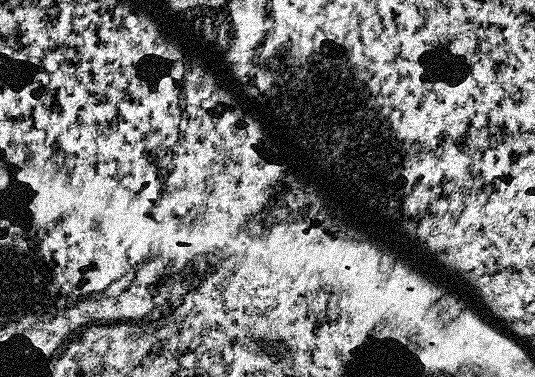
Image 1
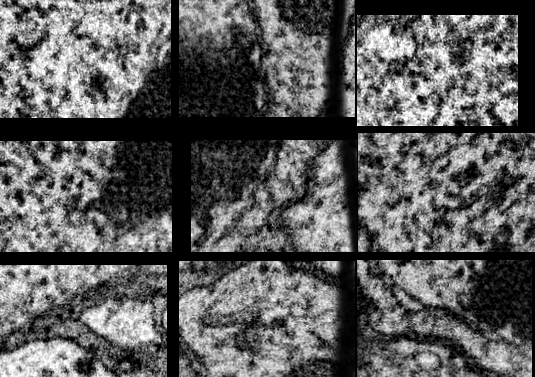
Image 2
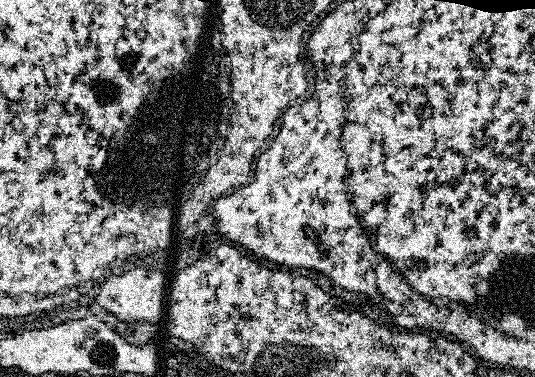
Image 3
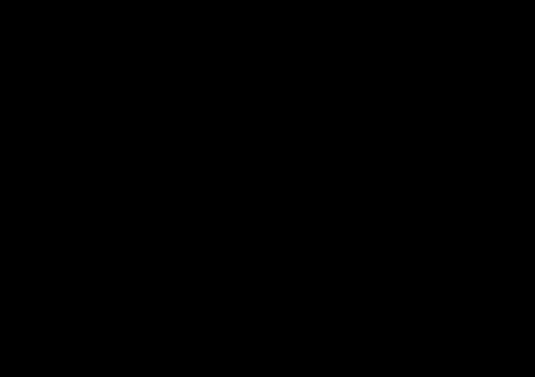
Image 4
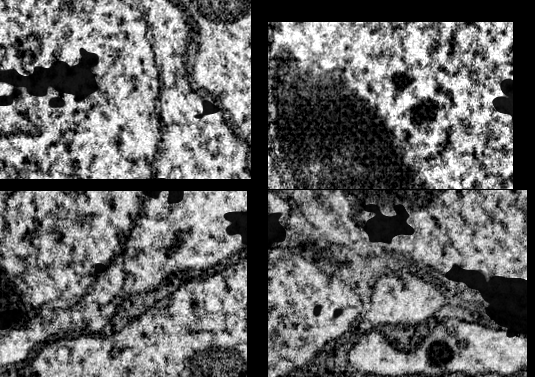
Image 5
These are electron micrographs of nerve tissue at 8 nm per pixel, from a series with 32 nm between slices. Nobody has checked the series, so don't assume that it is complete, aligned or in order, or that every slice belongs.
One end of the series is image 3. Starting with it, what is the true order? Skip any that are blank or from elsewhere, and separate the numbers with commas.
3, 5, 2, 1

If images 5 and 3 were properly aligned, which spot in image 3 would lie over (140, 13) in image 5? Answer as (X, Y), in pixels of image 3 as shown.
(366, 22)

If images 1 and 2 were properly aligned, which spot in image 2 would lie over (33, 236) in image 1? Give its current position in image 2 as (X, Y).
(497, 247)

